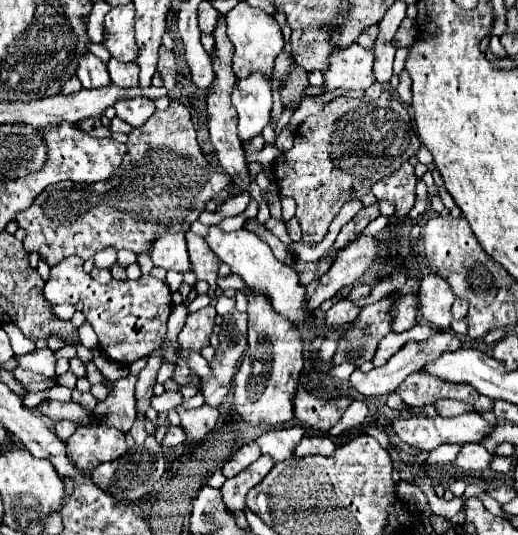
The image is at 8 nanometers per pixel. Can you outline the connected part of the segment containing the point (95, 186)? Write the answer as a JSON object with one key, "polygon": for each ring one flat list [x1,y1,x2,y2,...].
{"polygon":[[171,101,171,105,165,111,155,111,155,115,151,115,141,127,131,129,127,137,129,149,125,153,125,159,105,183,63,181,51,185,47,187,47,191,35,197,29,209,17,213,17,225,27,231,27,237,23,239,27,251,37,251,47,259,49,265,55,265,69,255,93,259,93,255,99,253,103,247,131,249,133,253,151,251,151,243,159,235,167,231,185,233,187,227,205,209,205,203,213,199,223,187,229,187,233,183,227,173,217,171,205,161,201,149,197,147,191,113,183,103]]}

